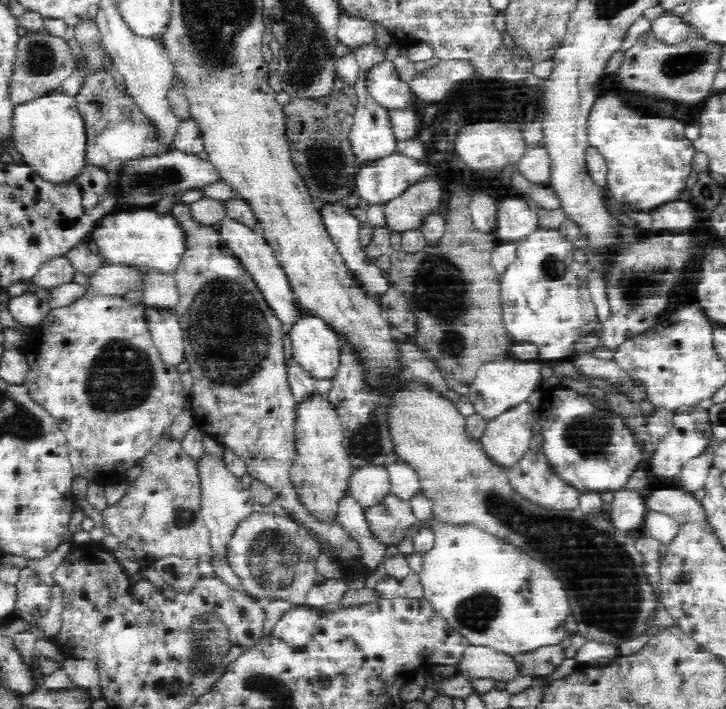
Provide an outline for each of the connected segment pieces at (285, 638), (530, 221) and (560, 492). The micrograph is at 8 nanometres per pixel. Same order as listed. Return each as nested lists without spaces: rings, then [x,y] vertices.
[[[293,606],[276,623],[273,635],[290,648],[301,649],[314,637],[315,628],[320,625],[318,615],[319,611],[312,607]]]
[[[506,194],[497,203],[496,222],[492,232],[497,241],[502,243],[517,243],[524,237],[532,234],[538,228],[538,217],[525,200],[525,197]]]
[[[526,449],[526,452],[522,454],[522,458],[518,458],[516,462],[508,466],[507,477],[510,479],[513,488],[516,489],[516,492],[533,503],[540,504],[544,508],[556,510],[579,508],[581,492],[554,472],[543,450]]]

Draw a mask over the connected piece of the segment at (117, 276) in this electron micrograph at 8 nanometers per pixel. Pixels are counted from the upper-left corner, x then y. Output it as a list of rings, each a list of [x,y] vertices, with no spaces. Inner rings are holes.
[[[102,264],[86,275],[86,292],[98,296],[121,296],[126,289],[140,285],[133,267],[121,264]]]

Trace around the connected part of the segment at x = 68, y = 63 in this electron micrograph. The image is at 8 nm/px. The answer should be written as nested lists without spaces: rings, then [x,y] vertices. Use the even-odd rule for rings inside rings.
[[[46,27],[36,32],[26,30],[22,36],[18,36],[7,76],[7,91],[12,105],[58,90],[61,80],[74,68],[72,49],[66,41],[65,37],[56,36],[56,33],[48,31]]]

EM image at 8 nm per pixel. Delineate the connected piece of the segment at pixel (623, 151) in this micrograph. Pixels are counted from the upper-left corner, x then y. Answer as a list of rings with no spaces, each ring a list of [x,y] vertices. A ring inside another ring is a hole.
[[[616,93],[598,97],[587,122],[587,137],[589,145],[596,147],[605,158],[607,177],[604,188],[610,200],[633,214],[650,214],[658,206],[682,198],[682,192],[687,192],[686,180],[692,170],[691,162],[695,152],[693,144],[684,136],[684,126],[684,122],[672,118],[642,116],[642,112],[626,106]]]

